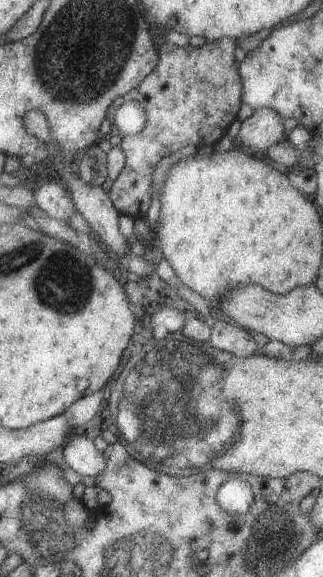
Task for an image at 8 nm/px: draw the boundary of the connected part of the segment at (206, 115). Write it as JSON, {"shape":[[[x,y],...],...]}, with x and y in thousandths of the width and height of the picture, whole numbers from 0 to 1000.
{"shape":[[[715,64],[638,71],[619,81],[588,76],[551,81],[523,71],[505,75],[489,87],[489,106],[474,121],[399,159],[368,170],[421,175],[443,189],[449,211],[443,222],[409,234],[372,234],[372,258],[384,267],[384,286],[353,308],[334,338],[350,360],[372,373],[409,378],[446,378],[467,343],[471,298],[480,286],[511,269],[529,267],[570,253],[656,253],[700,232],[709,217],[731,208],[746,170],[746,140],[734,128],[724,101],[731,71]]]}

